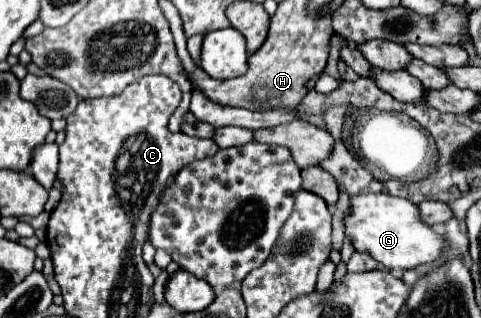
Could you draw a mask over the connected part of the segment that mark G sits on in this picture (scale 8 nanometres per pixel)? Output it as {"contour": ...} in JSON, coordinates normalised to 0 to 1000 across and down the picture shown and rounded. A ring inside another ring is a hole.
{"contour":[[[763,607],[730,619],[730,651],[734,664],[717,695],[717,739],[734,752],[742,789],[767,789],[771,808],[809,852],[850,852],[896,833],[929,777],[925,745],[875,689],[871,651],[850,626],[805,607]]]}

